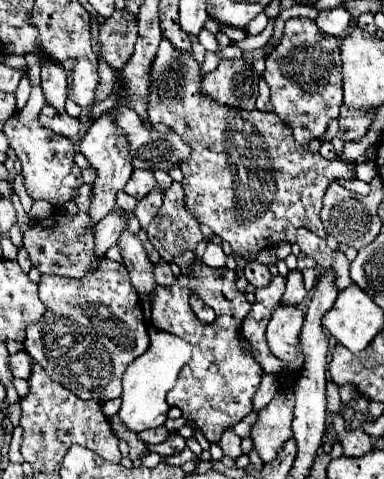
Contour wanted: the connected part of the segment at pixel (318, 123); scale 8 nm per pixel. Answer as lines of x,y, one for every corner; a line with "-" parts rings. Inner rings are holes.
310,18
286,20
280,46
266,58
264,78
270,84
274,112
290,124
298,144
322,136
328,122
338,118
342,106
342,70
340,46
330,34
324,34

